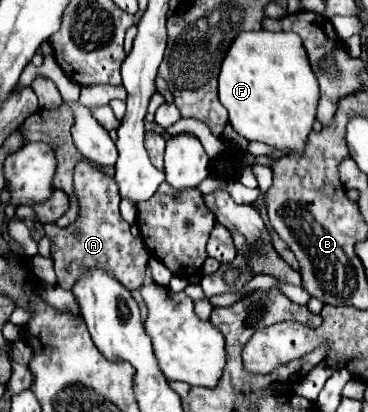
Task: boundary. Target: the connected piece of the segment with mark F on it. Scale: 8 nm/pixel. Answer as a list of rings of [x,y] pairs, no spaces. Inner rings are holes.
[[[249,30],[237,34],[231,42],[219,72],[219,100],[229,112],[229,122],[233,130],[247,138],[249,142],[265,142],[277,150],[301,152],[305,140],[313,128],[315,108],[317,108],[317,78],[309,66],[301,38],[293,32],[269,32],[269,30]]]

